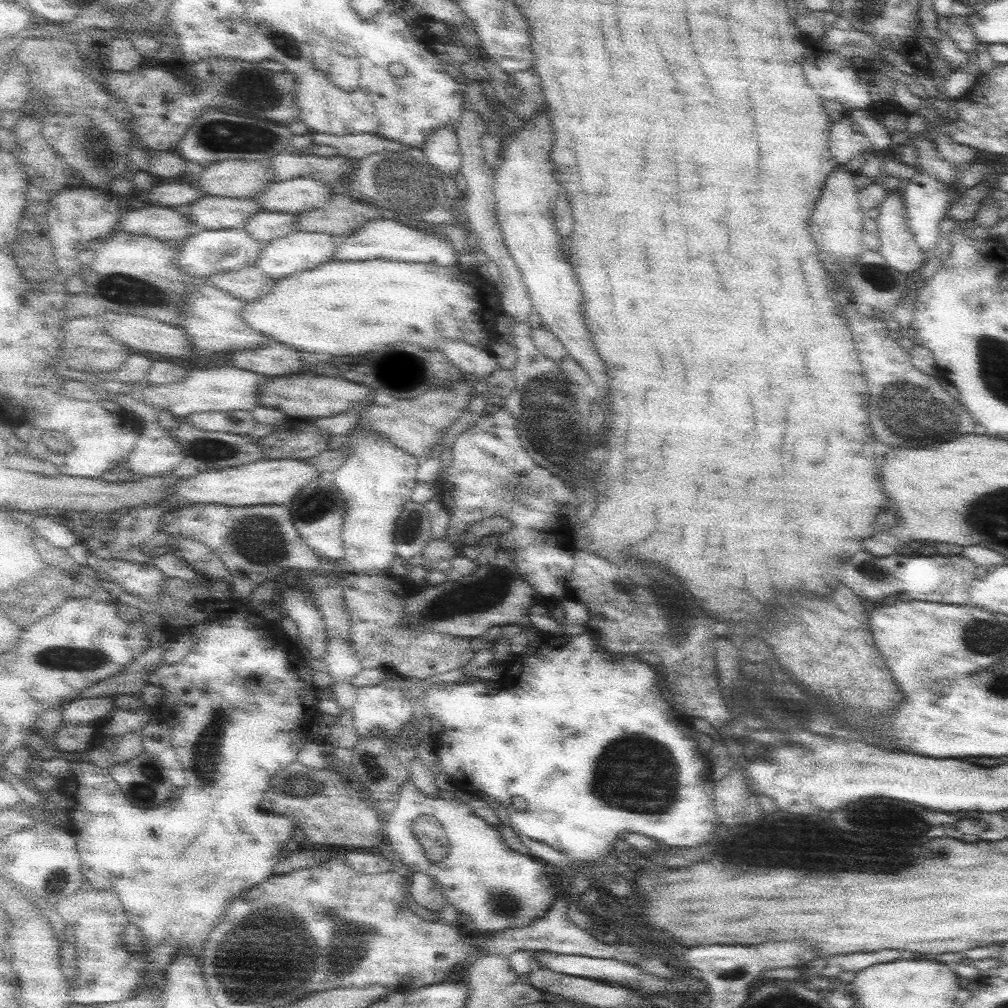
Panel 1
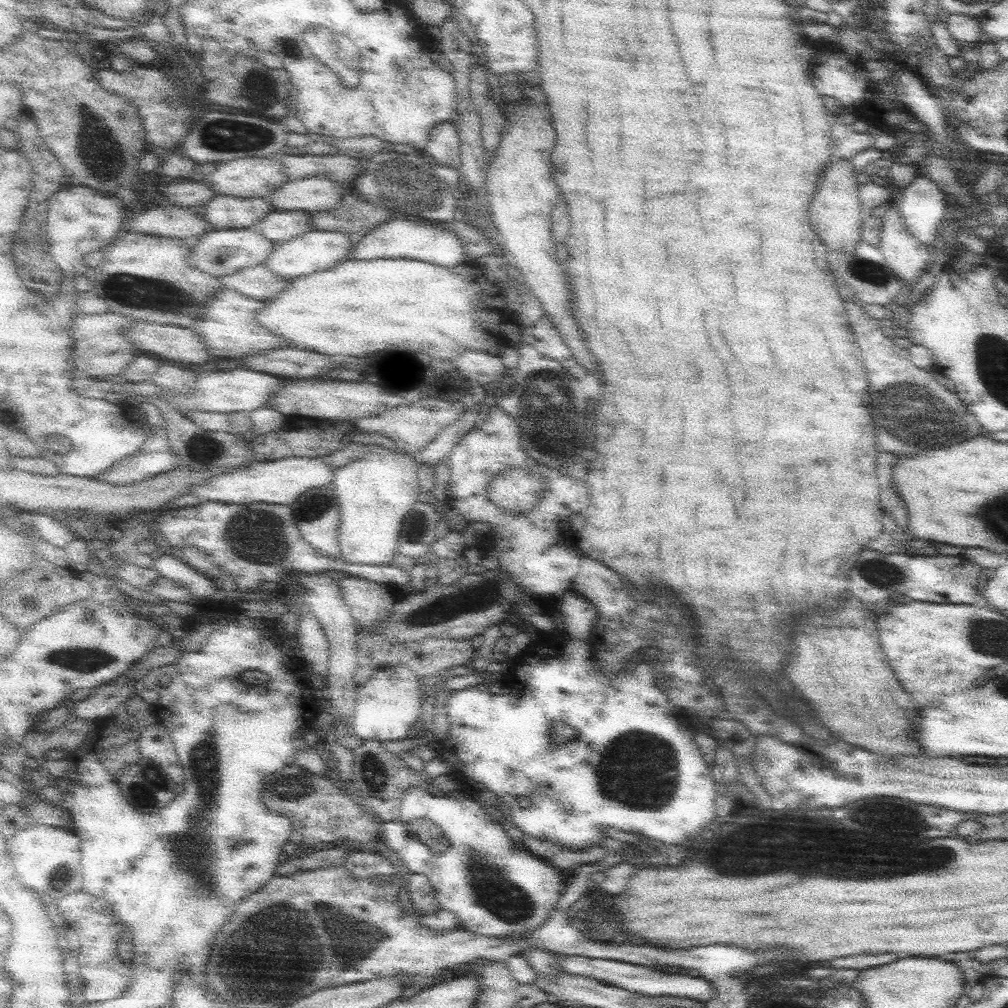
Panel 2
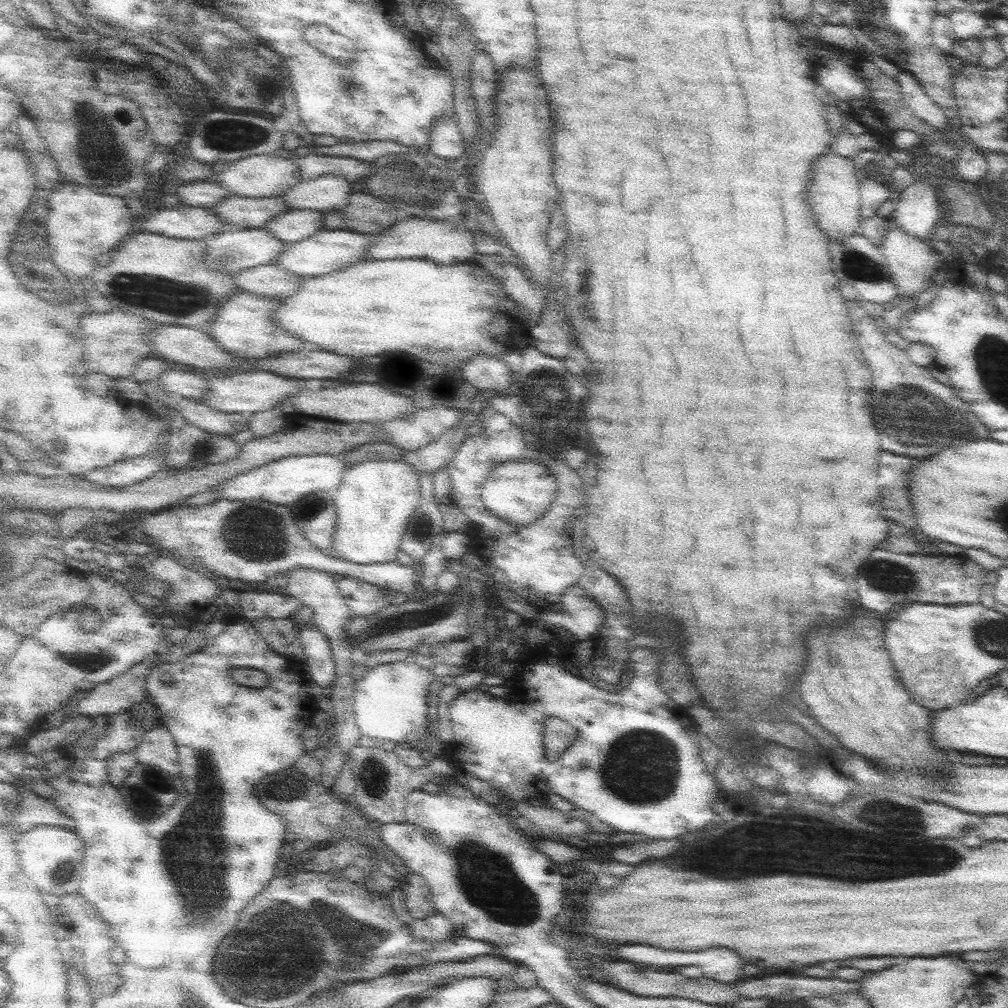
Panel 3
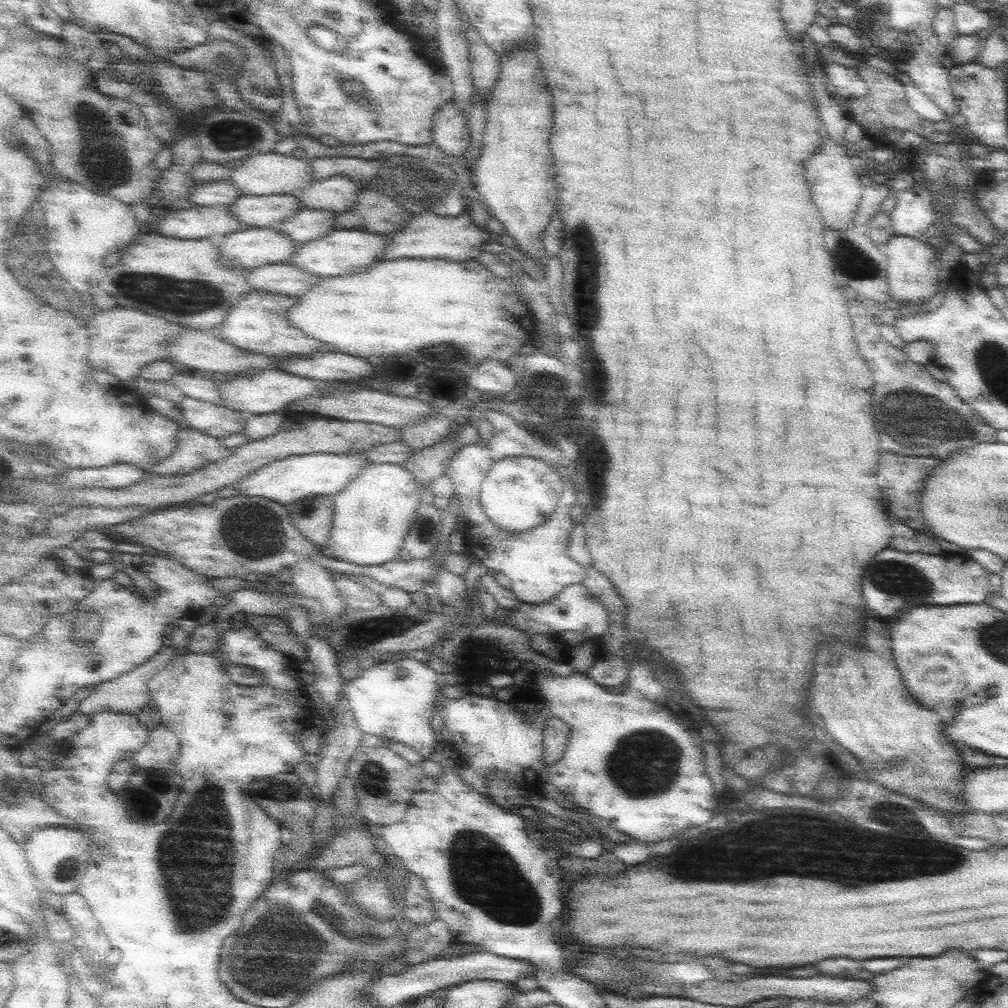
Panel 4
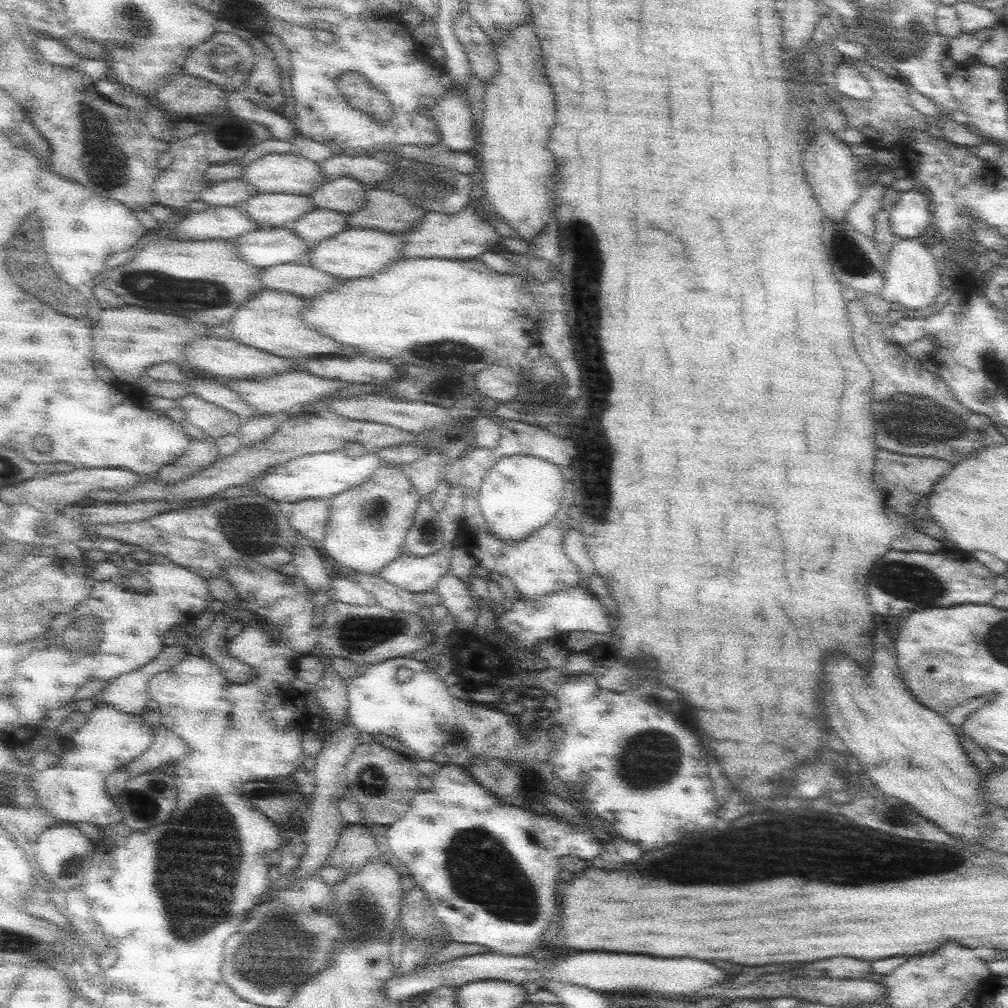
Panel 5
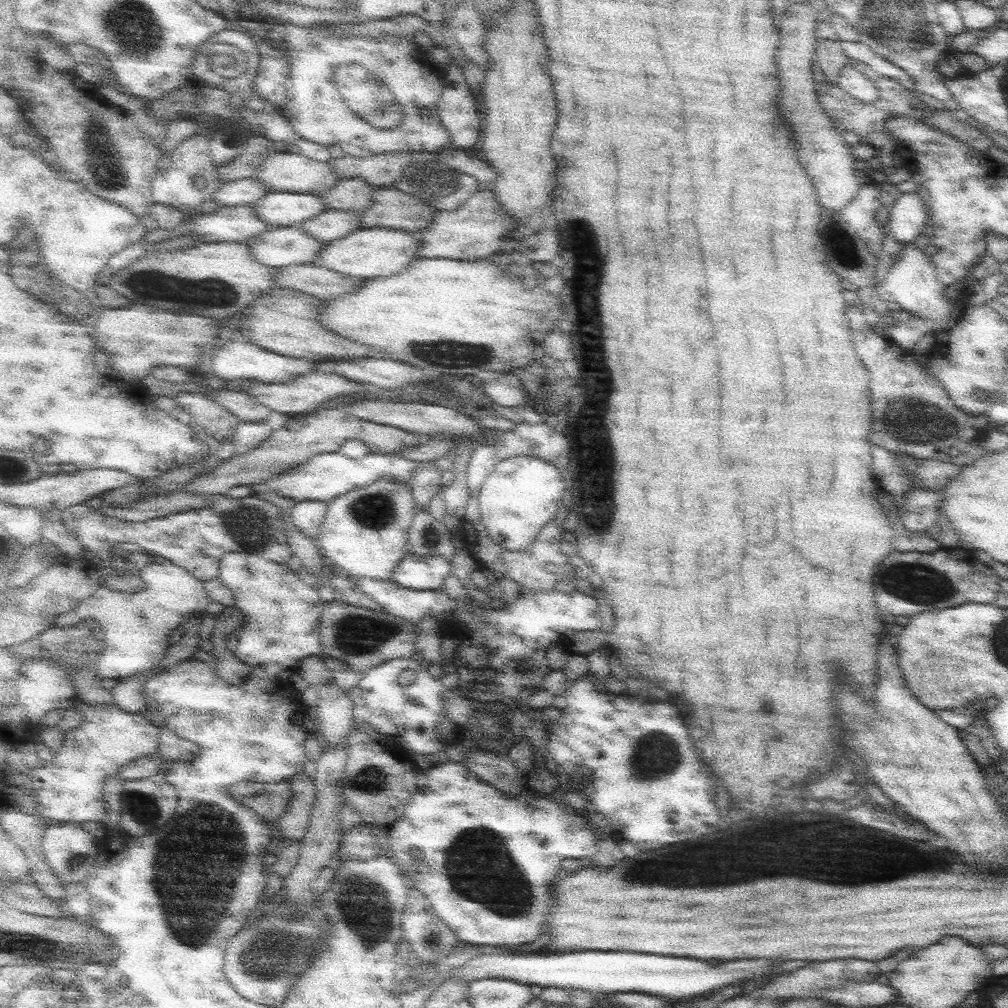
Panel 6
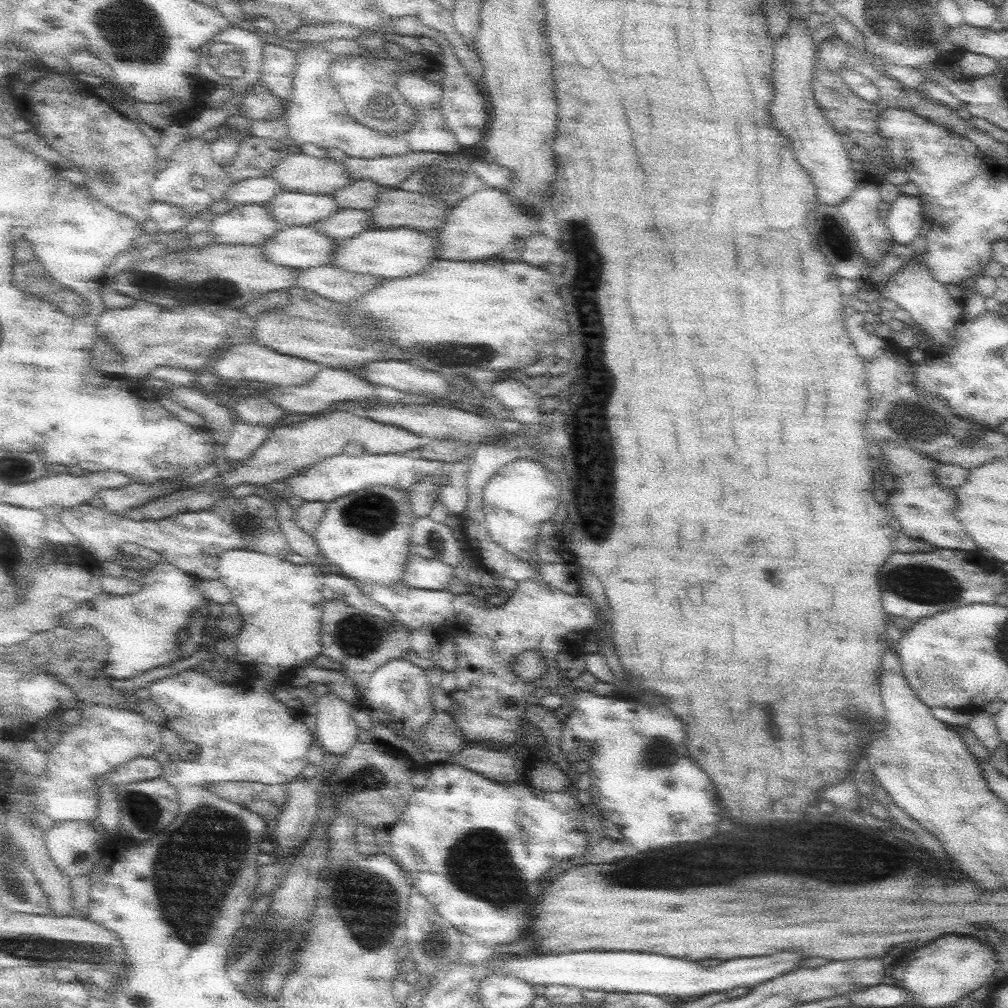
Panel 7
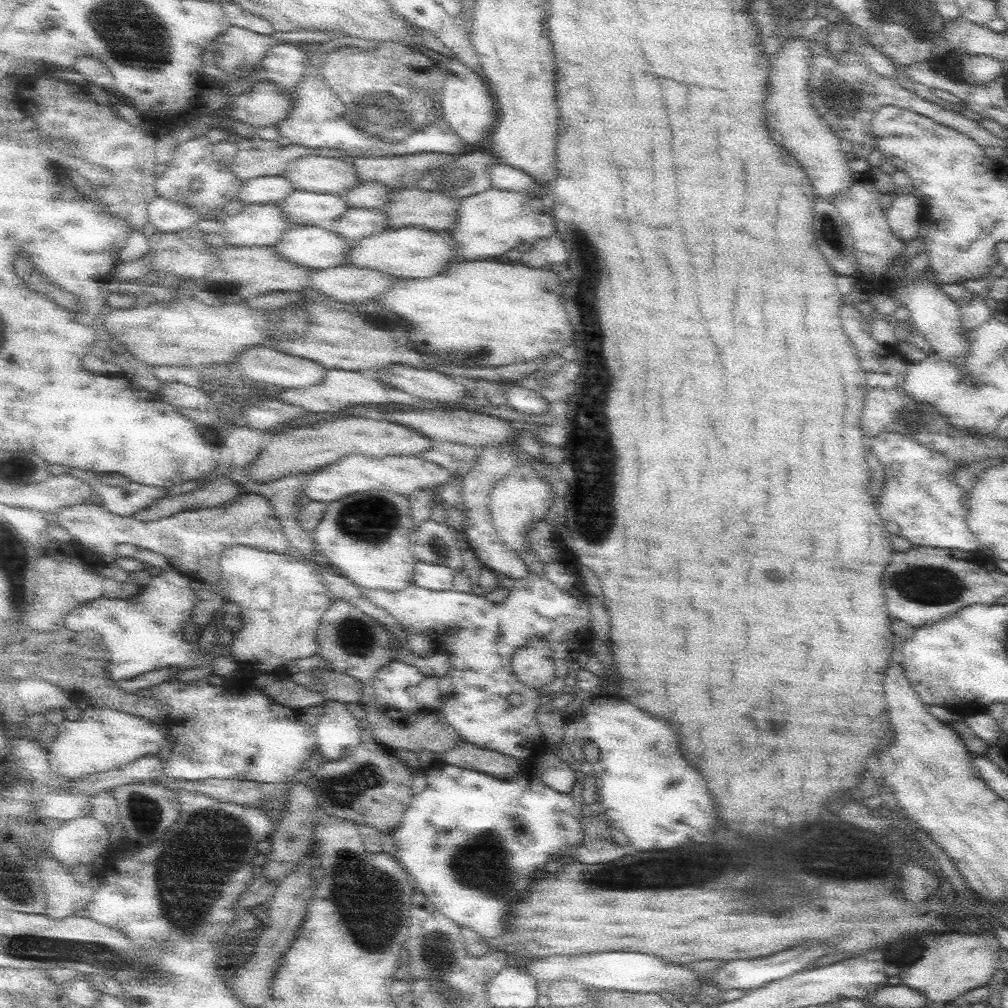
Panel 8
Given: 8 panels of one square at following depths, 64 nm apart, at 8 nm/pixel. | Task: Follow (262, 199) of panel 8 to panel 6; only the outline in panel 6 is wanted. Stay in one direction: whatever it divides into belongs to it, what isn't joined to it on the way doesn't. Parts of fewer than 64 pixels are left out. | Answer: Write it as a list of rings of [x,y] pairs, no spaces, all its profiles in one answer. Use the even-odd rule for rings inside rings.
[[[251,177],[233,182],[224,182],[218,191],[214,191],[213,200],[227,207],[252,205],[259,202],[268,193],[270,193],[270,190],[264,182]]]

